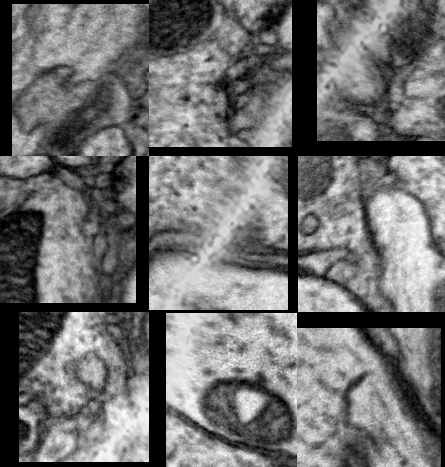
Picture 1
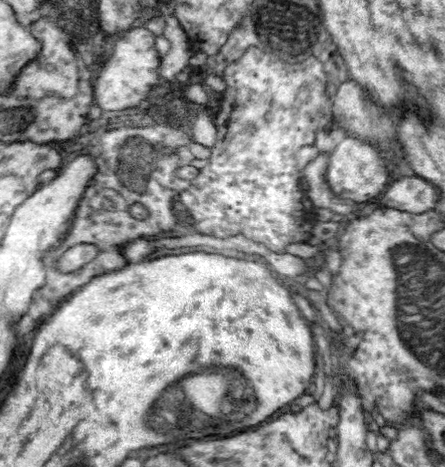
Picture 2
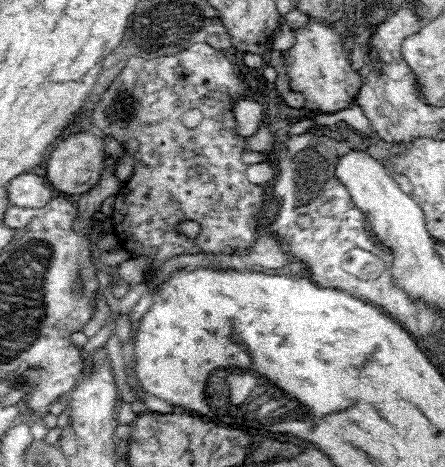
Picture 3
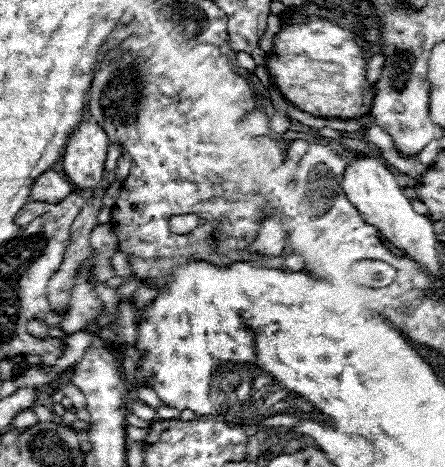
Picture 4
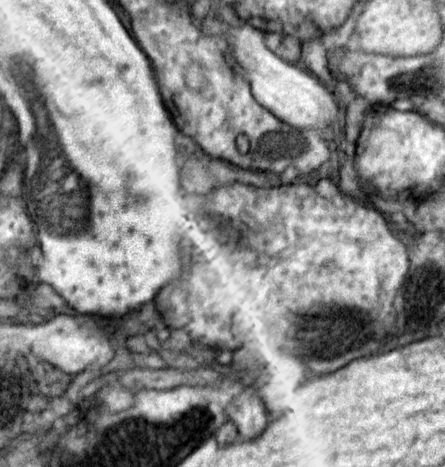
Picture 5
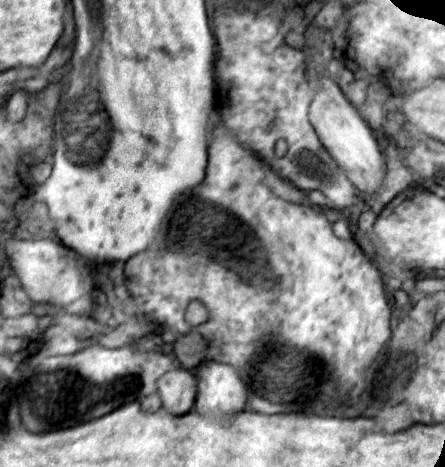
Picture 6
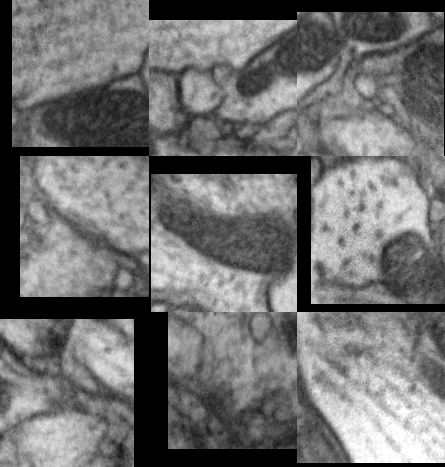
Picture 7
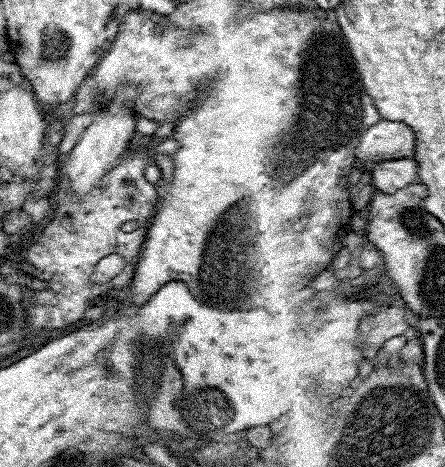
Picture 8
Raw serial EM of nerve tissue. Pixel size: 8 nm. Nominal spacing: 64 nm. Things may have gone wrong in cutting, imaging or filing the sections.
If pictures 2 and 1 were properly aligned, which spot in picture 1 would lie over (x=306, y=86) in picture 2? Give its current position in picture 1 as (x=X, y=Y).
(x=149, y=73)

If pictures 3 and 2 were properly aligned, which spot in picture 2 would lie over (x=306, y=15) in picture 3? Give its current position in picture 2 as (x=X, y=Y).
(x=147, y=16)

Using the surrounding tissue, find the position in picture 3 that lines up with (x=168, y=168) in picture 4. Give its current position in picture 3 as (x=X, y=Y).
(x=175, y=177)

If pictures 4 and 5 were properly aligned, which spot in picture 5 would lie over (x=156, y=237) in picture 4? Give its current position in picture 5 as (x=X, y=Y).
(x=208, y=299)

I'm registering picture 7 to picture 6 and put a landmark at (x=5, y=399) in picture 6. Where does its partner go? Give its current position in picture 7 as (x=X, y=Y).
(x=349, y=19)

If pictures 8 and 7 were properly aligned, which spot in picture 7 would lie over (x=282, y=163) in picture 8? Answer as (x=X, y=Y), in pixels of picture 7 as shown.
(x=165, y=199)

